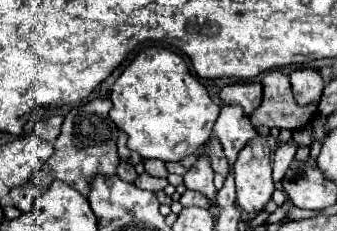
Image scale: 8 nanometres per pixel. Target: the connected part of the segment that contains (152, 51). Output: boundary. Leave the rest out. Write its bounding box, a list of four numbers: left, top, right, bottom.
[109,47,219,161]

